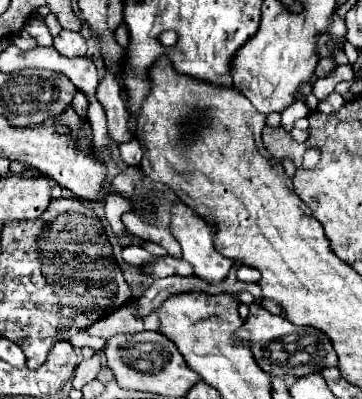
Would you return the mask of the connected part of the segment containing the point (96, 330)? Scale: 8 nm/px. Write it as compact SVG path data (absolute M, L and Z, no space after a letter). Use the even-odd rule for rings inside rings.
M132 298L130 302L126 302L124 306L112 310L110 314L102 316L100 320L96 320L90 328L88 334L90 336L114 336L114 334L124 334L124 332L140 332L140 330L158 330L160 328L160 320L158 320L158 312L154 310L150 316L136 318L134 316L134 302L136 298Z

